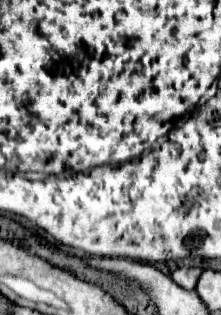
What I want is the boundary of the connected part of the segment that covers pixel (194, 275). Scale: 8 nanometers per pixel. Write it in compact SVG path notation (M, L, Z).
M178 268L172 272L172 280L186 290L194 290L200 274L202 274L200 268Z

